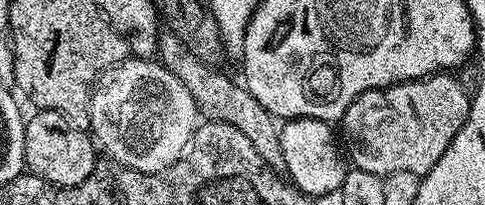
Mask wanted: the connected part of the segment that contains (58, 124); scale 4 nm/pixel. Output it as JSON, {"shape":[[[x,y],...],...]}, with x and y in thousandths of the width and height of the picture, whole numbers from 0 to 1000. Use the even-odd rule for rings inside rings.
{"shape":[[[76,532],[72,551],[68,576],[60,571],[49,600],[49,805],[56,844],[95,878],[105,907],[169,898],[169,878],[177,878],[177,859],[186,859],[186,839],[194,839],[202,785],[202,732],[192,678],[175,639],[153,624],[153,605],[144,605],[138,566],[124,556],[118,537]]]}

